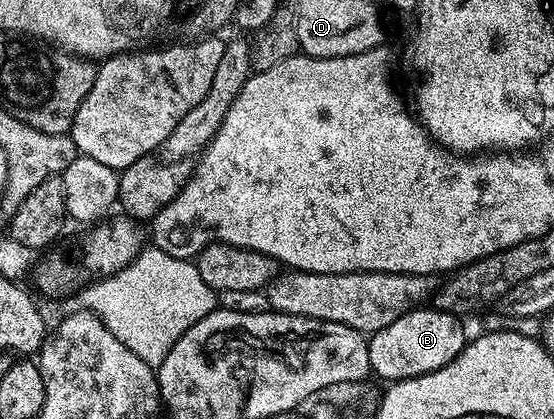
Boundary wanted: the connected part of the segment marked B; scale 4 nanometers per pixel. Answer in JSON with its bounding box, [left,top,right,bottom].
[368,308,465,383]

